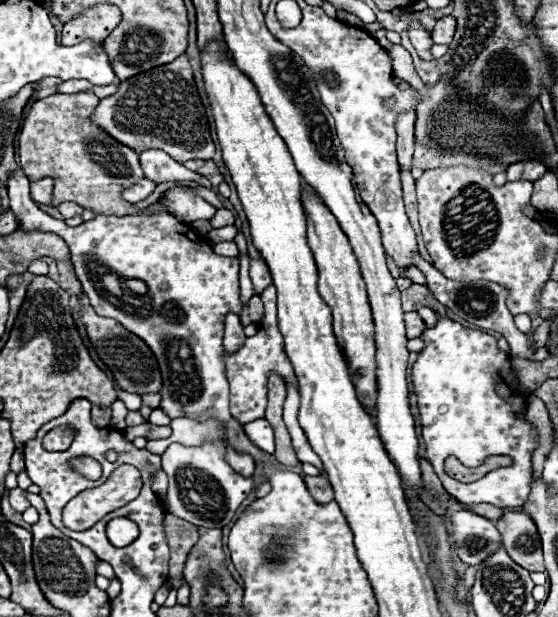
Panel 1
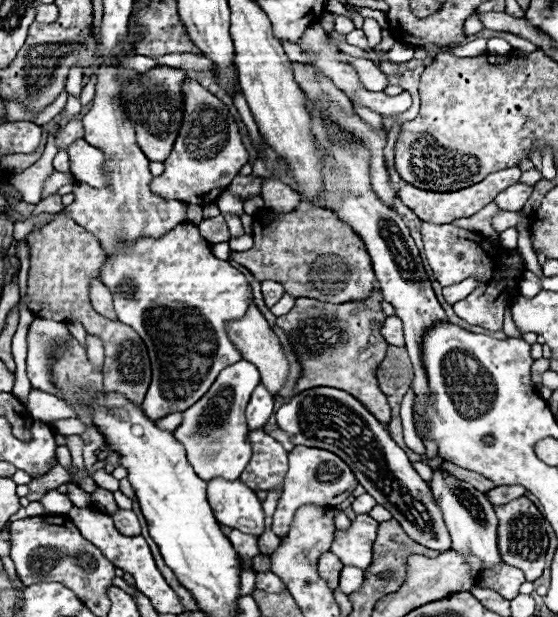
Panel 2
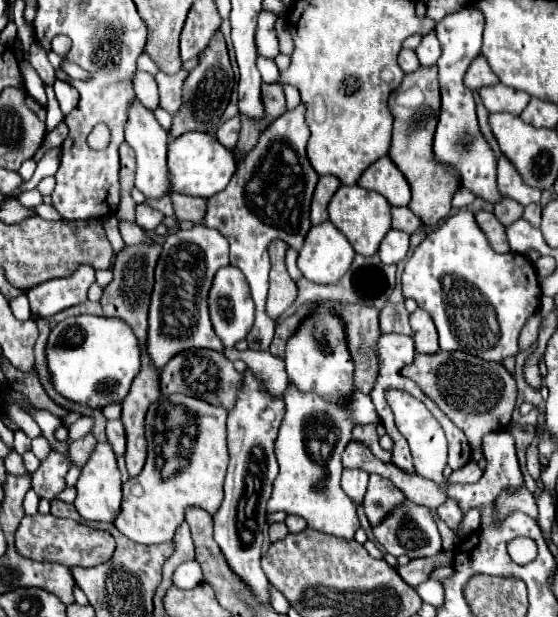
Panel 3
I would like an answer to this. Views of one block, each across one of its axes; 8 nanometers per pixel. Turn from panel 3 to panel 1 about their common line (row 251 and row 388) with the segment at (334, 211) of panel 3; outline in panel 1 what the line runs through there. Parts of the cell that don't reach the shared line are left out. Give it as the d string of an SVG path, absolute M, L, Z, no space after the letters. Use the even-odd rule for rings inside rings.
M302 184L302 206L308 222L308 244L314 252L318 266L318 290L332 310L334 336L346 356L350 380L356 388L358 400L362 402L364 410L370 412L376 406L376 342L372 312L368 304L366 286L360 274L360 264L352 254L348 238L338 226L336 218L330 214L330 210L322 204L318 194L308 184Z

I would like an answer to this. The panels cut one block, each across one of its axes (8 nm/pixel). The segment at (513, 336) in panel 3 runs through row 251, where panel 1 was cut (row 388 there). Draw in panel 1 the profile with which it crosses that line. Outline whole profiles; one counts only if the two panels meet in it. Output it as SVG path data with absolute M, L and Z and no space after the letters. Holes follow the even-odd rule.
M438 316L436 328L426 328L426 330L422 332L422 340L424 340L426 346L424 346L424 350L420 352L420 356L418 356L418 360L416 360L414 368L412 368L412 384L414 384L414 390L416 390L416 394L418 394L418 410L420 410L420 418L422 418L422 436L424 436L424 444L426 444L426 460L434 466L434 470L436 470L438 478L442 480L446 492L448 492L450 496L454 496L456 500L460 500L462 504L492 504L492 506L498 506L498 508L522 506L522 504L526 502L528 494L530 494L530 480L532 480L532 478L530 478L530 476L532 476L532 450L538 446L538 440L536 440L536 434L534 434L534 426L526 420L526 398L524 398L524 396L510 396L508 400L504 400L504 398L500 398L500 396L494 392L494 376L500 376L500 378L504 380L502 372L504 372L504 370L510 370L510 356L506 356L504 352L498 350L496 338L492 338L490 334L484 334L484 332L478 332L478 330L464 328L464 326L456 324L454 320L442 318L442 316ZM492 454L506 454L506 456L510 456L510 458L514 460L514 464L508 466L508 468L498 468L498 470L488 472L488 474L486 474L486 480L478 480L478 484L460 484L458 480L450 478L450 476L444 472L444 460L446 460L448 456L456 456L464 466L480 466L480 464L484 462L484 458L486 458L486 456L492 456Z

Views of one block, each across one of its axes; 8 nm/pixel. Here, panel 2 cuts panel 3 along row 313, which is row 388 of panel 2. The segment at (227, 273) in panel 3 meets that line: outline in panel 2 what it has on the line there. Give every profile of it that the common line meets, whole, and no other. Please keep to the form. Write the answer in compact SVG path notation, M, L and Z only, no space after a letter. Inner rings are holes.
M240 360L224 368L212 388L202 396L202 400L182 412L182 424L172 434L186 448L186 458L202 480L210 480L214 476L222 476L224 480L236 480L244 472L252 456L244 410L258 384L258 368L246 360ZM200 426L210 426L210 430L202 434Z

